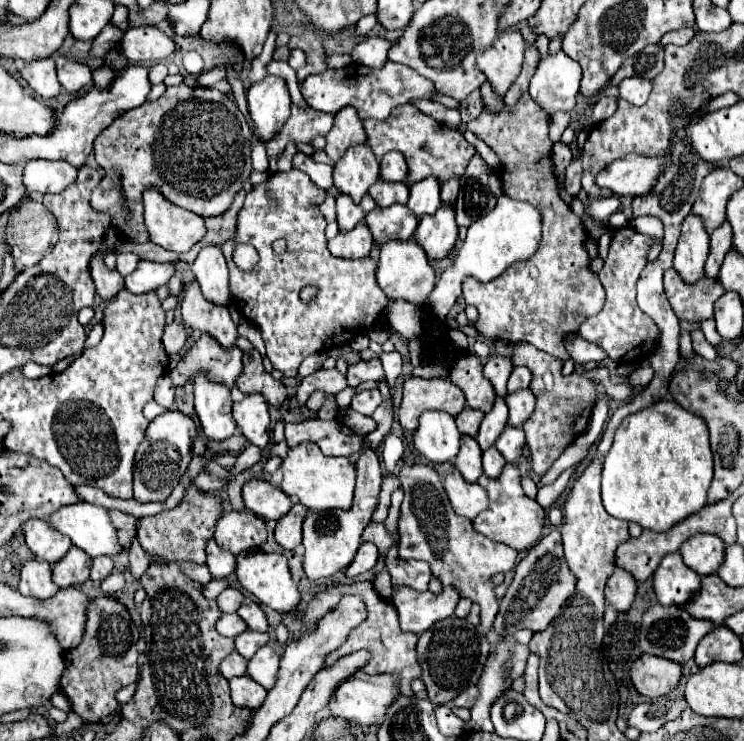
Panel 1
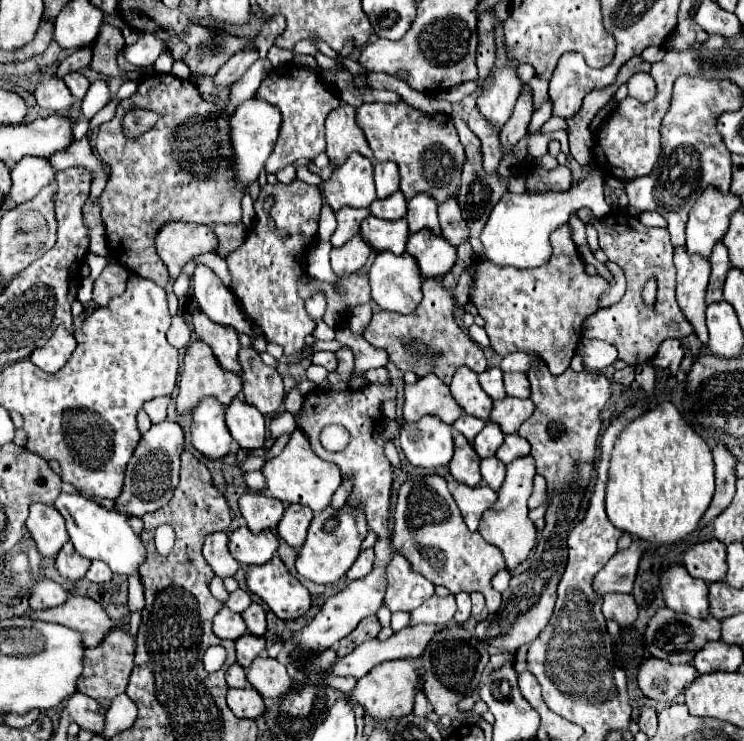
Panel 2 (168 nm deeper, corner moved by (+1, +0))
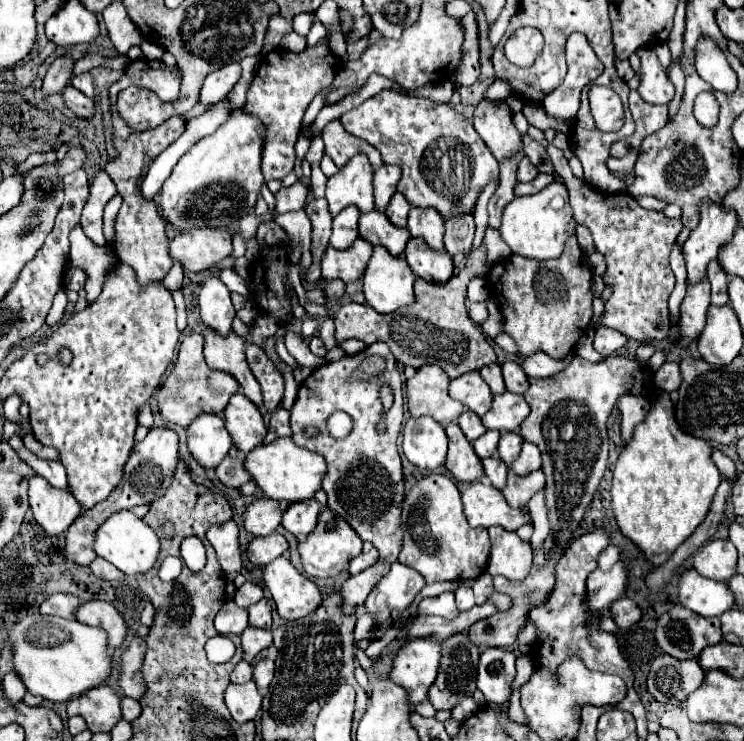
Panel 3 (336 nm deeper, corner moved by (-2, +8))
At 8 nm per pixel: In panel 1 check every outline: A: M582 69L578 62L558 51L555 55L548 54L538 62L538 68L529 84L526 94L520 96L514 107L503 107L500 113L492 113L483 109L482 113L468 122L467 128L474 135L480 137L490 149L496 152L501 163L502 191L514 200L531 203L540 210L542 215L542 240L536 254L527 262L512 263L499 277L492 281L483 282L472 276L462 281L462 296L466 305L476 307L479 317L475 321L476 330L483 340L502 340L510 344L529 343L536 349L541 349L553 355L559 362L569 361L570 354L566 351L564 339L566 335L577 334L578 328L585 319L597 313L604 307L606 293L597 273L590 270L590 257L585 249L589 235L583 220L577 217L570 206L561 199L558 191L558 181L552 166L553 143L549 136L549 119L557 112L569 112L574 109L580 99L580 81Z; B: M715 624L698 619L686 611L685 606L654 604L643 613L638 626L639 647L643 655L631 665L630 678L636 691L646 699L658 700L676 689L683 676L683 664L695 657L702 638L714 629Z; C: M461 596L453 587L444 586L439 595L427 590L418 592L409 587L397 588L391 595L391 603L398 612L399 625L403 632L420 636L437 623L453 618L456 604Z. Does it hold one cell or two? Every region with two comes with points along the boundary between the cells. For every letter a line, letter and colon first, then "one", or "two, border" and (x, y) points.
A: two, border (526, 92), (537, 104), (550, 116)
B: two, border (643, 654), (649, 653), (661, 656), (682, 664)
C: one

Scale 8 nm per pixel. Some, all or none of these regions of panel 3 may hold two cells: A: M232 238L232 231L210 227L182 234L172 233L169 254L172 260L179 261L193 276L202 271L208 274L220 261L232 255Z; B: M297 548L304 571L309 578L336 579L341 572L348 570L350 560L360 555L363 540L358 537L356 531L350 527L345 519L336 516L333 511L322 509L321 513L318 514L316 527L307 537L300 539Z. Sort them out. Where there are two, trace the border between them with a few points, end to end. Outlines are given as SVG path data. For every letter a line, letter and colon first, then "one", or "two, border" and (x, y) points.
A: one
B: one

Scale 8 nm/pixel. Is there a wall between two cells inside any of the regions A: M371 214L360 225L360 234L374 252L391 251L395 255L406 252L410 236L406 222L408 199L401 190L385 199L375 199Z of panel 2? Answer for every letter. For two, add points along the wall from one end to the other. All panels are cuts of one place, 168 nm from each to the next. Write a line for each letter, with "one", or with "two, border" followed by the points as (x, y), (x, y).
A: two, border (371, 214), (388, 220), (405, 218)

